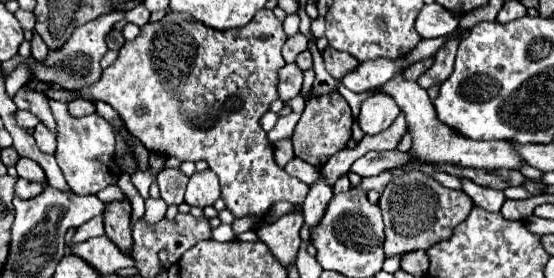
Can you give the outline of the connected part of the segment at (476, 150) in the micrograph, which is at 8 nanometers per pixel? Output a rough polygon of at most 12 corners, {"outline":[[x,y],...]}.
{"outline":[[402,72],[377,90],[406,114],[418,160],[520,170],[512,144],[468,140]]}

